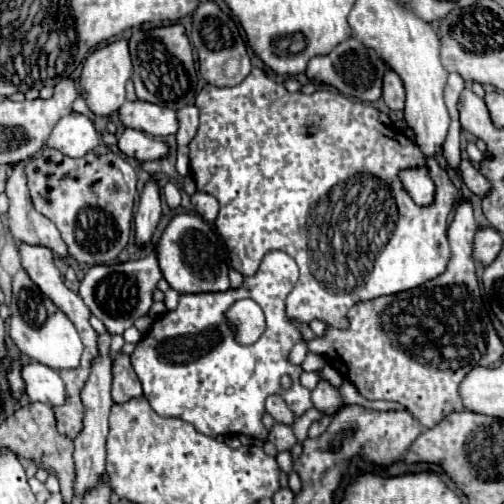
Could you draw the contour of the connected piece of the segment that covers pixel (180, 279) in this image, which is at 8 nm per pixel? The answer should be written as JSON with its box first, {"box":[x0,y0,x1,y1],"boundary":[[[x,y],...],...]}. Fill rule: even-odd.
{"box":[158,215,230,293],"boundary":[[[176,215],[160,237],[158,261],[164,279],[178,293],[208,293],[208,291],[226,291],[230,287],[228,279],[228,249],[218,235],[218,231],[208,225],[200,215]]]}

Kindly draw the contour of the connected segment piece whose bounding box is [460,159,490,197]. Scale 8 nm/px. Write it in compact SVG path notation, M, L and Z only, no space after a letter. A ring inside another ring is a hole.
M462 159L462 163L460 163L460 175L462 175L462 181L466 183L466 187L474 195L484 197L490 191L490 183L486 181L486 177L480 171L476 171L468 159Z

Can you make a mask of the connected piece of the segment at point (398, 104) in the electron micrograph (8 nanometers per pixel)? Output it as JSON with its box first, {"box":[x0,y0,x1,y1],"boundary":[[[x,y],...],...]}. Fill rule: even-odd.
{"box":[382,69,406,109],"boundary":[[[388,69],[386,77],[384,77],[384,89],[382,89],[384,103],[390,109],[404,109],[404,97],[406,97],[406,93],[404,93],[402,79],[392,69]]]}

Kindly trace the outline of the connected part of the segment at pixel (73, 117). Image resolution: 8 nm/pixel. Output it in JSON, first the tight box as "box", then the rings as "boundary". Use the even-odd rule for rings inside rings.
{"box":[48,113,98,157],"boundary":[[[70,113],[62,117],[48,139],[48,147],[58,149],[68,157],[84,157],[98,145],[98,131],[94,123],[82,113]]]}

